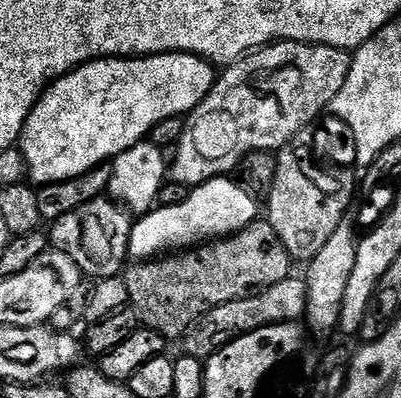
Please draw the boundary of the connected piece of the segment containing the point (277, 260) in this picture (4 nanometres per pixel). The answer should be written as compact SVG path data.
M257 221L249 227L243 227L235 235L219 241L147 261L133 262L123 272L122 278L128 290L128 302L136 312L137 320L143 326L163 335L165 340L172 341L187 335L197 322L204 318L206 312L213 311L218 305L226 305L235 299L245 299L247 295L255 295L265 291L267 287L278 285L278 281L286 281L293 274L292 267L294 260L290 257L286 245L282 245L278 233L274 233L267 221Z

